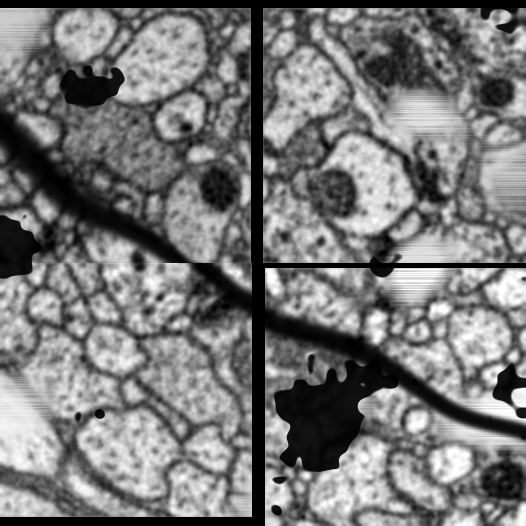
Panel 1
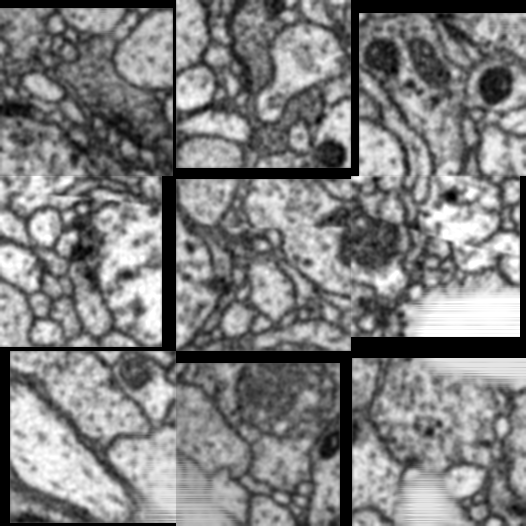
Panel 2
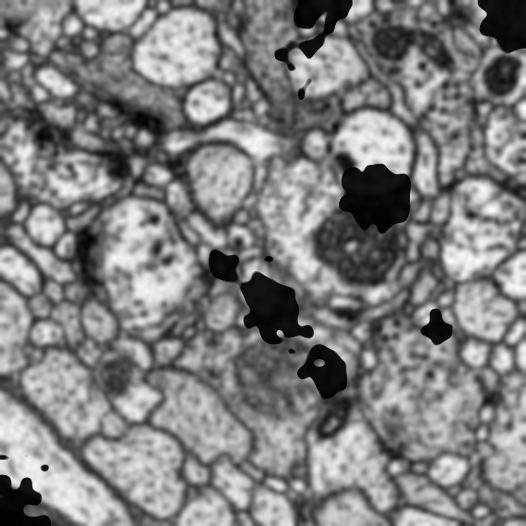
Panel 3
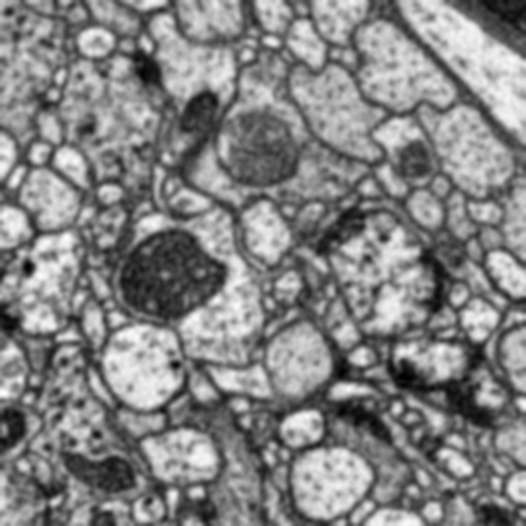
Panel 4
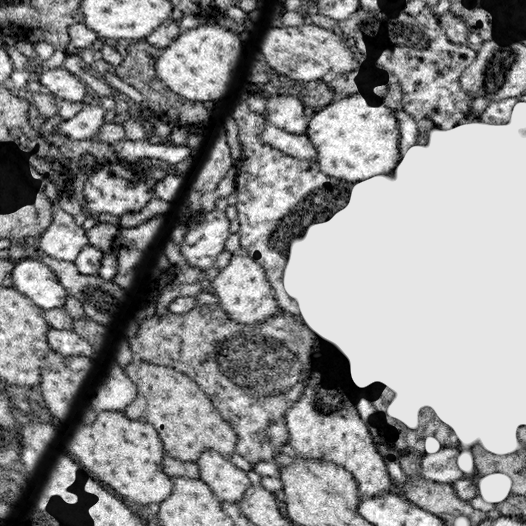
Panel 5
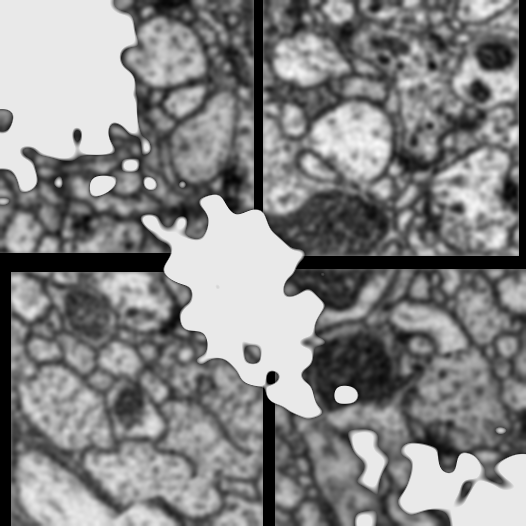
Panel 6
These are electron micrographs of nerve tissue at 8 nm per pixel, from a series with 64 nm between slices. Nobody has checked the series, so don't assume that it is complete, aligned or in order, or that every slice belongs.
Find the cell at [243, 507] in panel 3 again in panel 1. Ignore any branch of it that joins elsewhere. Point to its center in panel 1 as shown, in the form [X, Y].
[204, 447]

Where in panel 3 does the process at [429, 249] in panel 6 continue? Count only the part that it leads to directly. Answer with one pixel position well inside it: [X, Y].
[424, 179]

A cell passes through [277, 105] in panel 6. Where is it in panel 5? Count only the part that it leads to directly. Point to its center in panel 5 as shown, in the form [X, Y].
[284, 113]

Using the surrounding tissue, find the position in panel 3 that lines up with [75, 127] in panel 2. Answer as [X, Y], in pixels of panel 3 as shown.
[92, 123]

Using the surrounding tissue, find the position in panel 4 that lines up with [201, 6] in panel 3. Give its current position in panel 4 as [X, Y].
[303, 524]

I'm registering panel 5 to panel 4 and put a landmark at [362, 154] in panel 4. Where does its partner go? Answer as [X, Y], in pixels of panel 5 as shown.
[141, 365]

